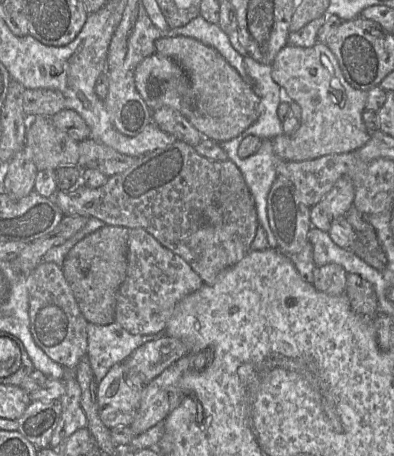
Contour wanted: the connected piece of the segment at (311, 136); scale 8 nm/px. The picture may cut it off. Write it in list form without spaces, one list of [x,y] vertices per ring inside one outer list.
[[[317,42],[312,47],[297,47],[287,44],[275,57],[271,76],[284,89],[289,101],[296,102],[302,110],[300,125],[293,134],[281,134],[272,140],[275,154],[286,161],[304,161],[330,154],[354,152],[370,139],[362,114],[366,107],[368,92],[355,89],[345,79],[339,63],[325,43]]]

